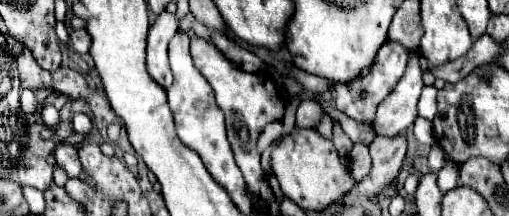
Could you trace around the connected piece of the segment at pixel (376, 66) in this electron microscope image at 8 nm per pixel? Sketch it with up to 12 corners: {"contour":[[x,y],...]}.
{"contour":[[386,42],[372,68],[334,88],[336,108],[370,124],[410,50]]}

